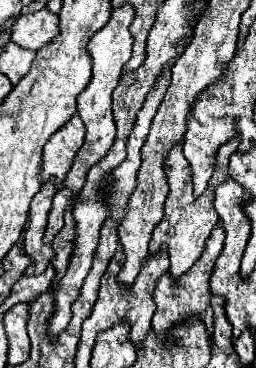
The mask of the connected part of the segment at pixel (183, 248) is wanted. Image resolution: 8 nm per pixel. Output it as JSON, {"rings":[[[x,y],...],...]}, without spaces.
{"rings":[[[238,138],[226,142],[218,154],[216,154],[216,166],[214,166],[214,174],[212,174],[212,180],[206,188],[206,192],[194,200],[192,198],[192,178],[190,178],[190,164],[186,162],[184,154],[182,154],[182,148],[176,146],[170,154],[168,154],[168,160],[166,160],[166,174],[168,174],[168,184],[170,184],[170,194],[168,194],[168,200],[166,200],[166,208],[164,208],[164,218],[162,222],[154,228],[154,234],[152,234],[152,240],[150,240],[150,254],[158,256],[162,252],[162,246],[164,250],[168,252],[168,258],[170,258],[170,276],[174,276],[174,280],[178,280],[178,276],[182,276],[184,272],[190,270],[190,266],[198,260],[198,256],[202,256],[204,252],[204,246],[206,246],[206,240],[210,236],[210,232],[214,230],[214,226],[218,224],[218,216],[216,216],[216,210],[214,210],[214,192],[216,192],[216,186],[226,182],[228,180],[228,158],[236,152],[238,148]]]}

